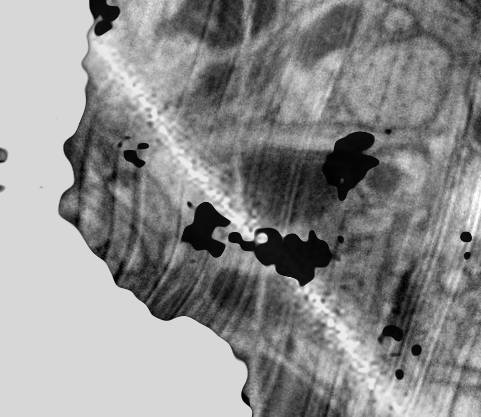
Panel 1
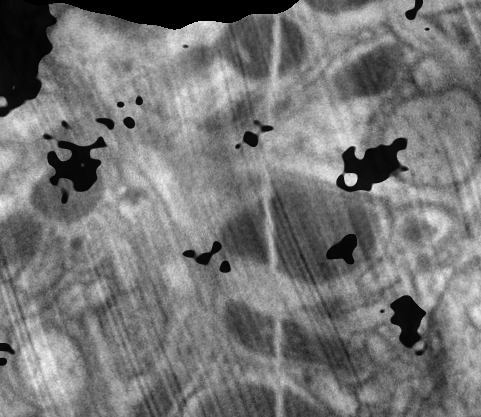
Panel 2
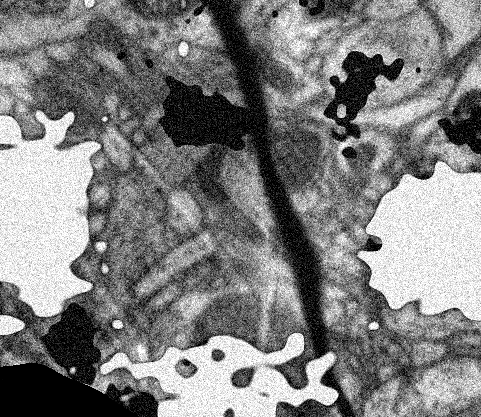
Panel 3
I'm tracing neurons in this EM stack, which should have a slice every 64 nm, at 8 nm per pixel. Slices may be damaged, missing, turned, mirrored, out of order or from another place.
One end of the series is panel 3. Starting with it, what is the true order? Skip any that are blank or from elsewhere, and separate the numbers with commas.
3, 2, 1

